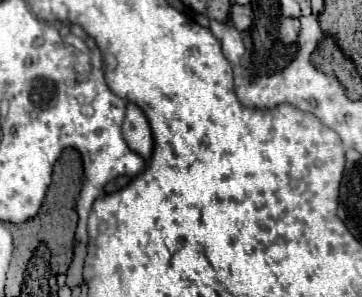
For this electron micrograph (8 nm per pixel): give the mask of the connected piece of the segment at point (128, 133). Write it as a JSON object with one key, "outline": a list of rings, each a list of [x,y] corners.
{"outline":[[[128,102],[126,106],[126,120],[122,124],[122,134],[124,140],[128,142],[128,146],[132,146],[132,150],[136,150],[136,154],[140,154],[144,160],[150,158],[152,154],[152,130],[150,124],[144,116],[144,112],[140,110],[140,106]]]}

